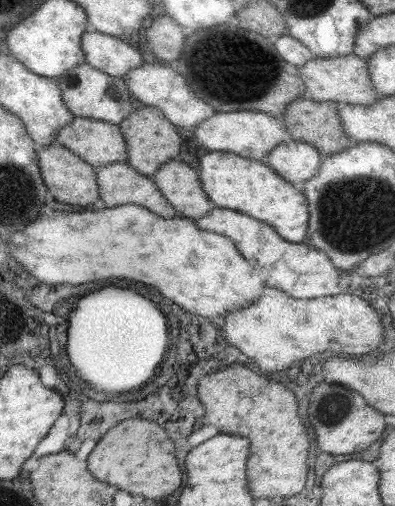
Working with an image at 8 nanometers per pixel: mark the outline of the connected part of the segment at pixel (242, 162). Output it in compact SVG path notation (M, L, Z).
M208 151L199 160L202 191L216 208L237 211L266 223L288 243L300 243L306 235L309 213L307 201L298 187L283 180L263 161L251 160L223 151Z

